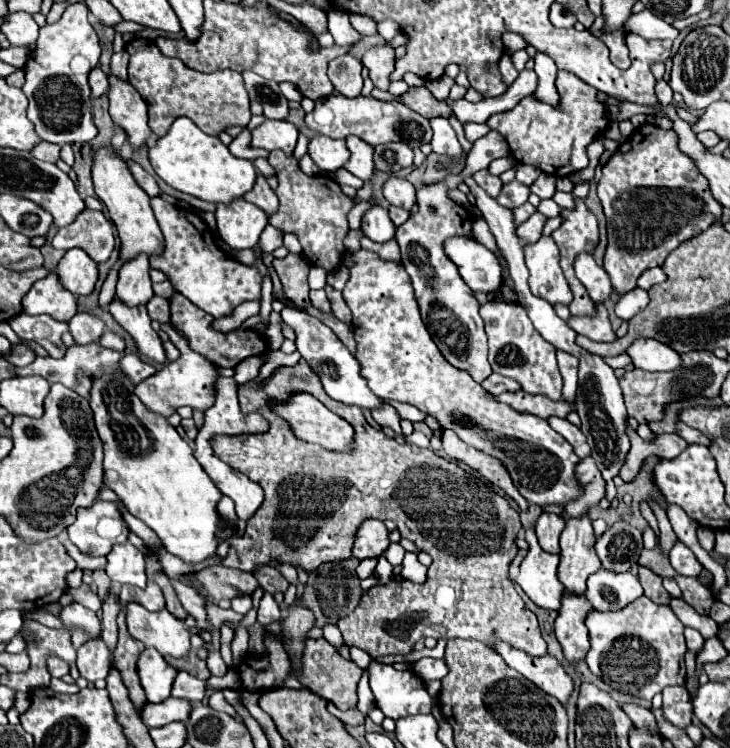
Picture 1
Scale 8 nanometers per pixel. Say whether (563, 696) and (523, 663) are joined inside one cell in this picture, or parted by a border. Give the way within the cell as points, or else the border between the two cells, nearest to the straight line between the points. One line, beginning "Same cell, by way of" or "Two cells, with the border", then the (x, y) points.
Same cell, by way of (544, 677)

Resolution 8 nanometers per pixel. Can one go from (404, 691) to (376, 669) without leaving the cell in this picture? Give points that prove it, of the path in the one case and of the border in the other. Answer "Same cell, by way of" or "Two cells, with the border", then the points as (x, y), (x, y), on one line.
Same cell, by way of (386, 682)

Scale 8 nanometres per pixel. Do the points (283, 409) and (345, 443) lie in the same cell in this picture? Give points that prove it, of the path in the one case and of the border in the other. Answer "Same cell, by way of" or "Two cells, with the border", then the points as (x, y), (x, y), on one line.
Same cell, by way of (317, 420)

